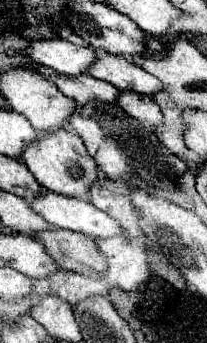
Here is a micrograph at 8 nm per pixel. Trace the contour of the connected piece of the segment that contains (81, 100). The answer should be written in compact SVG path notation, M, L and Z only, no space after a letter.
M52 75L52 81L66 97L74 99L78 107L84 107L94 101L118 103L120 97L120 91L116 91L110 83L94 79L92 75L78 75L76 79L66 75Z

